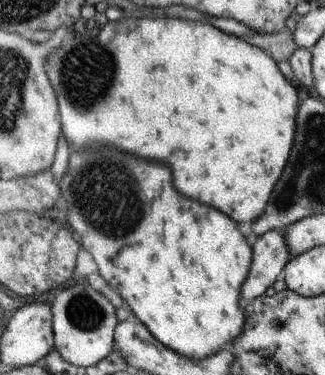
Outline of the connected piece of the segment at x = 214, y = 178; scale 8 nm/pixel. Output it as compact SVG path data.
M120 18L107 21L105 26L96 28L92 24L88 29L77 34L73 32L68 38L59 41L58 47L49 57L48 76L56 91L59 101L61 122L70 150L76 151L89 146L109 144L117 150L133 152L145 160L159 160L173 168L173 184L177 190L193 200L201 200L203 204L213 204L213 208L221 208L227 216L239 222L254 222L264 214L265 207L271 201L271 194L279 182L283 166L287 164L293 138L295 138L295 112L299 106L297 90L287 82L281 74L279 64L264 49L251 45L244 38L228 34L204 22L191 20L173 20L173 18Z

